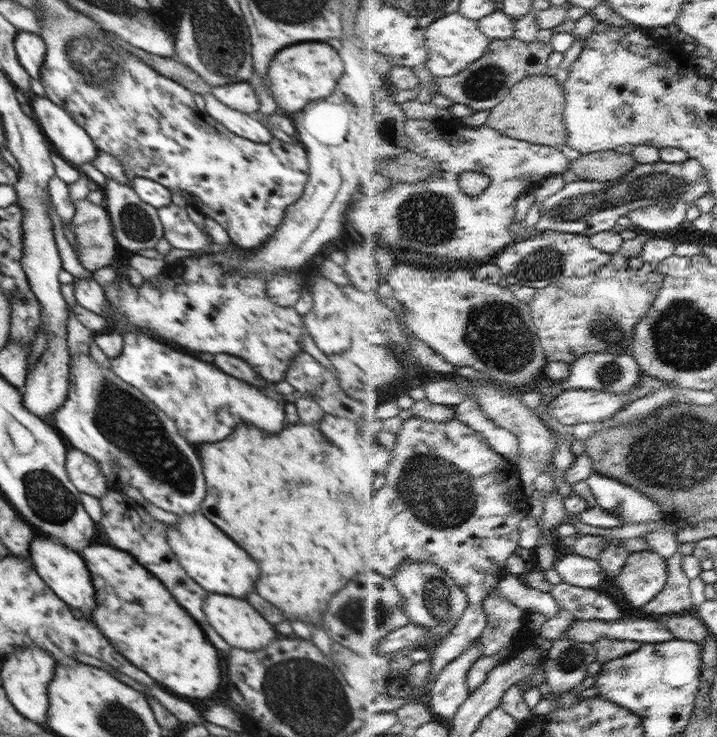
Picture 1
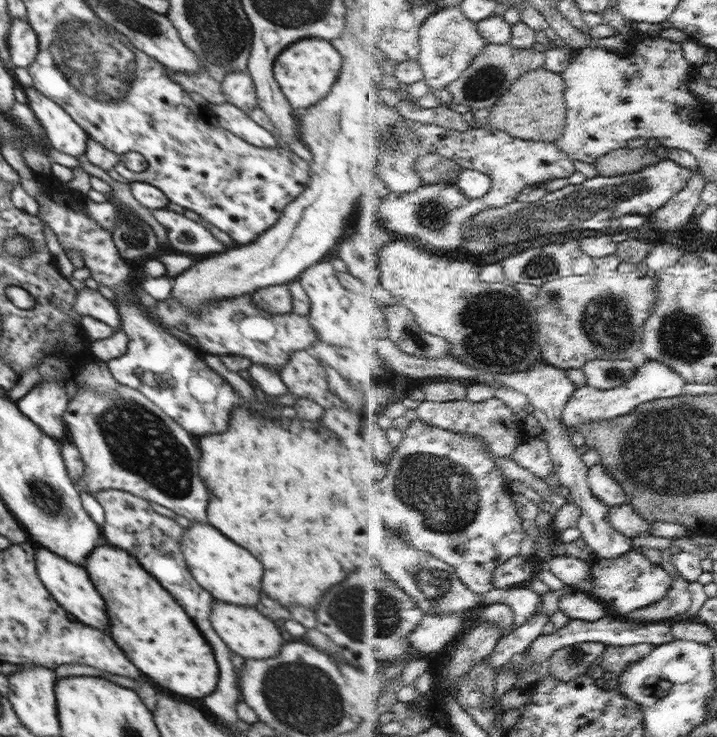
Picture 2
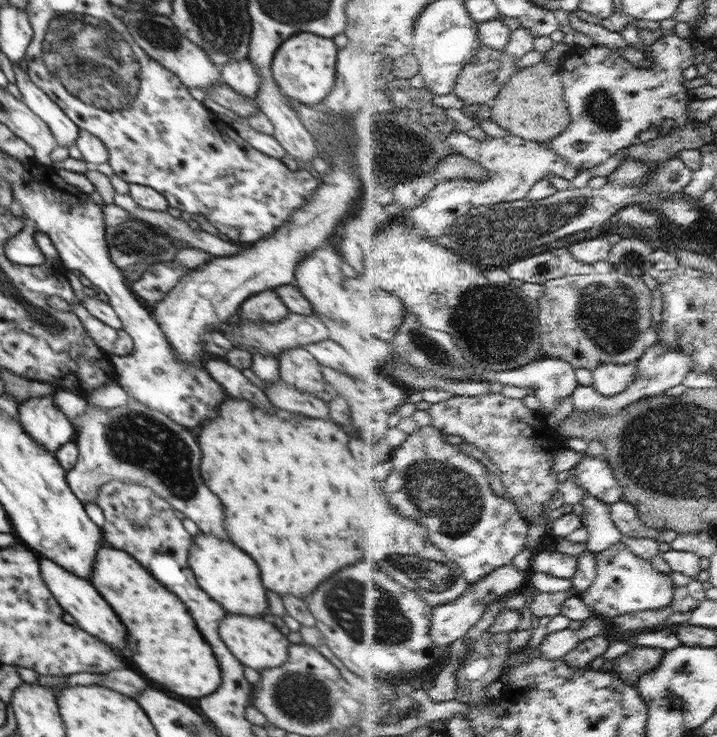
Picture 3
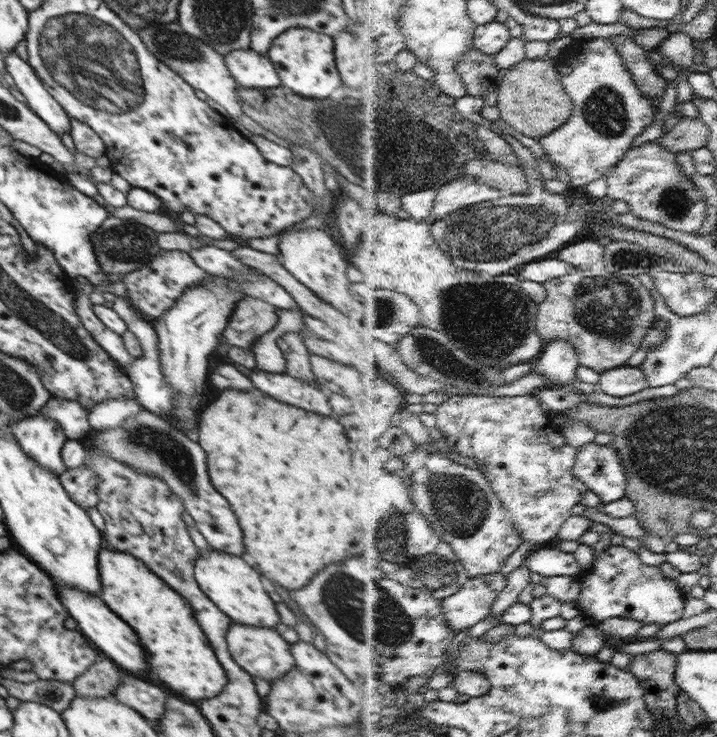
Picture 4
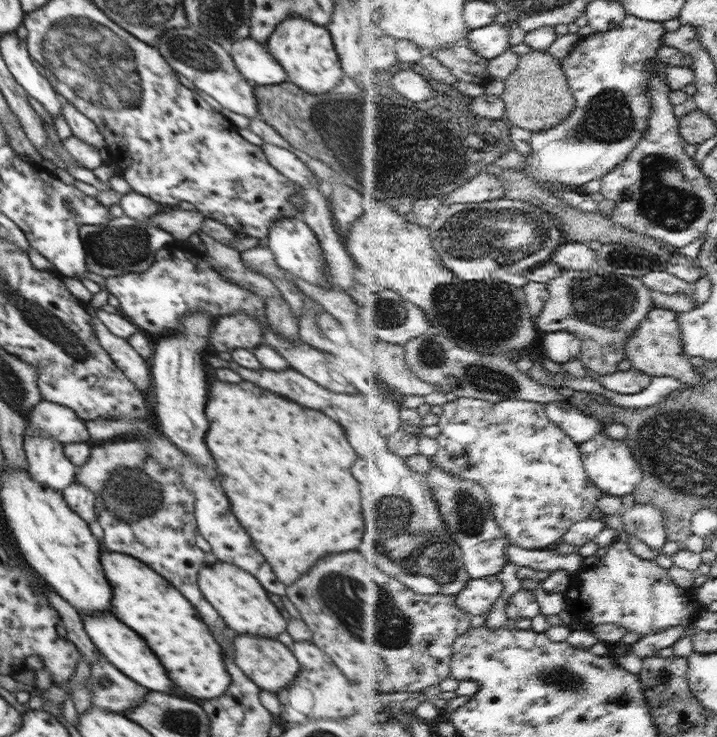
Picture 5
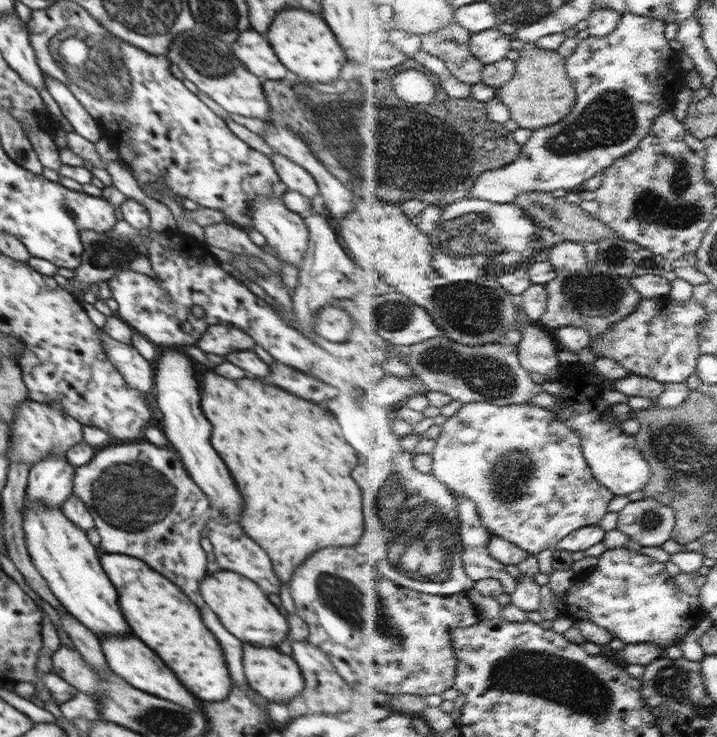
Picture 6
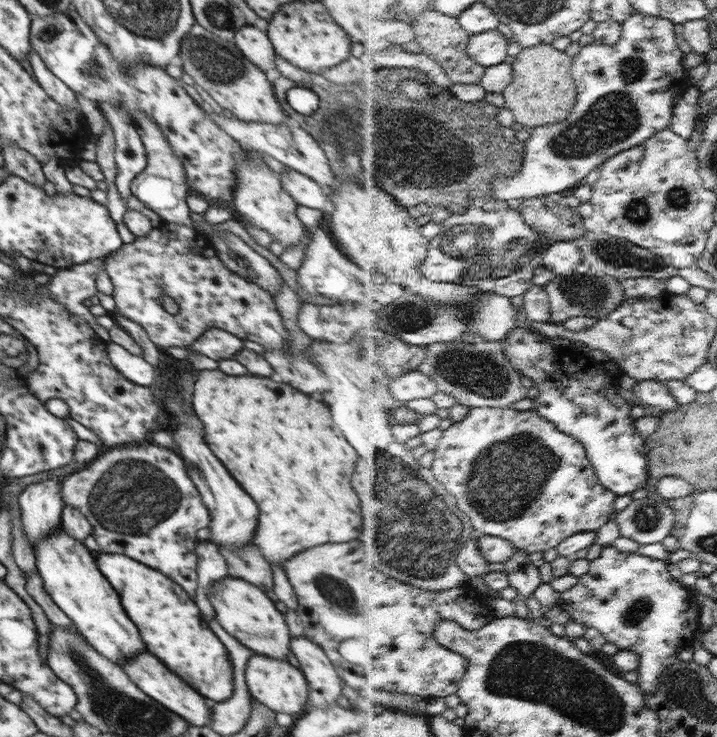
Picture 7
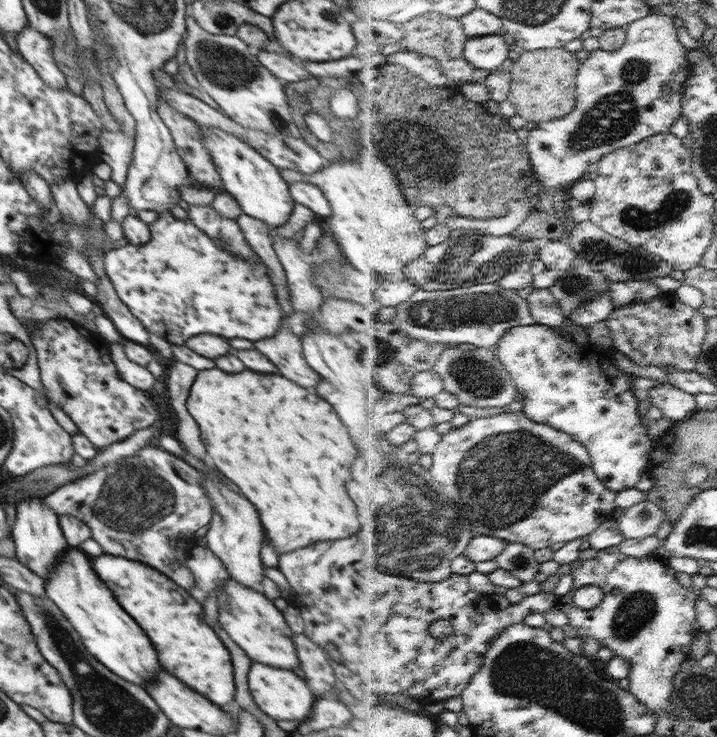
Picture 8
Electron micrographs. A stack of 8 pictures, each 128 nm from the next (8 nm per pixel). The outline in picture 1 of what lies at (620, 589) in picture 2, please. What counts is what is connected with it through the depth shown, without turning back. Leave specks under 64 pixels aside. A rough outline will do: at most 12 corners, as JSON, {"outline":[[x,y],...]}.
{"outline":[[633,552],[611,580],[633,606],[650,604],[669,581],[668,560]]}

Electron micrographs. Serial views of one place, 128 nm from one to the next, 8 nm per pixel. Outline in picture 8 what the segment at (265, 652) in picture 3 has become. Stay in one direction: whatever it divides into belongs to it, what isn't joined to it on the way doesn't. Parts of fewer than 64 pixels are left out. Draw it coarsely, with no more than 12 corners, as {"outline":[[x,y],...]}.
{"outline":[[252,662],[248,686],[274,720],[306,720],[314,706],[292,670]]}

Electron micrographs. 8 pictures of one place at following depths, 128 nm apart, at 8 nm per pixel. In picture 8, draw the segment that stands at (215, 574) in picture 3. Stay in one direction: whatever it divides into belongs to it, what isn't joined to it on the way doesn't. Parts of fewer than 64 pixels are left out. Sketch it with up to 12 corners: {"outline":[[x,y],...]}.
{"outline":[[232,579],[220,624],[253,662],[299,666],[292,629],[263,593]]}

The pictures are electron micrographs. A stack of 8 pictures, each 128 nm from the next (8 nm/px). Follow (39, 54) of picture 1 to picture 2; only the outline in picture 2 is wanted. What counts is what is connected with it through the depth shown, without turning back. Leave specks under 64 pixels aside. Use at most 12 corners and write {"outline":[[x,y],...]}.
{"outline":[[11,18],[8,50],[14,66],[28,68],[38,36],[27,20]]}

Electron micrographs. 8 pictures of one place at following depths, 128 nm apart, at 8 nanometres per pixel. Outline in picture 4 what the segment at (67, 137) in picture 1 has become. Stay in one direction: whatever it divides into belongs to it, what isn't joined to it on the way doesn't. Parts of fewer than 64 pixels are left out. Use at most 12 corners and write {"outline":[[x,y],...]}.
{"outline":[[14,51],[5,69],[18,90],[58,136],[70,132],[70,117],[44,88],[28,61]]}

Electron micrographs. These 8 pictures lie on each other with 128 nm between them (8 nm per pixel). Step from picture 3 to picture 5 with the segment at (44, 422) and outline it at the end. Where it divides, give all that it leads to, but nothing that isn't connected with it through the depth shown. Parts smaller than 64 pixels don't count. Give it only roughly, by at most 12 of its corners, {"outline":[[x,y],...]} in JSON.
{"outline":[[24,434],[28,474],[62,493],[77,466],[52,436]]}

